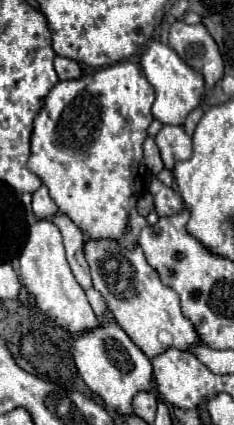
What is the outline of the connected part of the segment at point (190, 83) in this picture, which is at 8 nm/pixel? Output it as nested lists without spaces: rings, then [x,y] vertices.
[[[152,40],[152,44],[146,46],[140,66],[142,66],[148,82],[154,86],[154,94],[156,94],[156,100],[152,104],[154,118],[160,120],[162,124],[184,126],[186,116],[192,110],[196,110],[204,100],[204,78],[200,76],[200,72],[194,70],[192,66],[188,66],[170,46],[166,46],[158,40]]]

